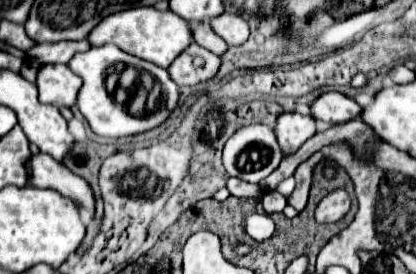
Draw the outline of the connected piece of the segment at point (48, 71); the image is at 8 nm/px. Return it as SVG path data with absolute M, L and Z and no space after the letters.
M40 65L36 87L42 103L56 107L72 107L78 97L82 79L68 65Z

